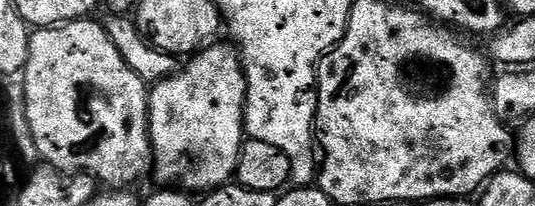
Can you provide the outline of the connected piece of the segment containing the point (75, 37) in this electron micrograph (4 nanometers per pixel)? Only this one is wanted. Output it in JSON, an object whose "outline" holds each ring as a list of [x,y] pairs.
{"outline":[[[82,20],[79,22],[66,22],[63,26],[51,26],[48,28],[37,28],[32,31],[31,37],[29,39],[29,59],[27,60],[27,64],[25,65],[25,69],[23,71],[23,85],[25,87],[25,99],[27,100],[27,120],[31,120],[31,132],[35,136],[35,144],[37,145],[38,155],[48,165],[53,166],[56,170],[60,170],[62,174],[66,176],[72,176],[75,174],[89,174],[93,179],[95,179],[98,183],[104,184],[106,182],[106,187],[109,188],[129,188],[129,185],[132,182],[137,182],[141,177],[144,176],[145,173],[150,173],[151,167],[154,165],[153,160],[153,140],[149,136],[149,90],[147,89],[146,82],[143,81],[142,78],[131,68],[126,62],[123,60],[123,56],[119,52],[119,48],[115,48],[115,44],[111,40],[111,36],[107,31],[105,31],[104,25],[100,21],[93,22],[97,20]]]}

